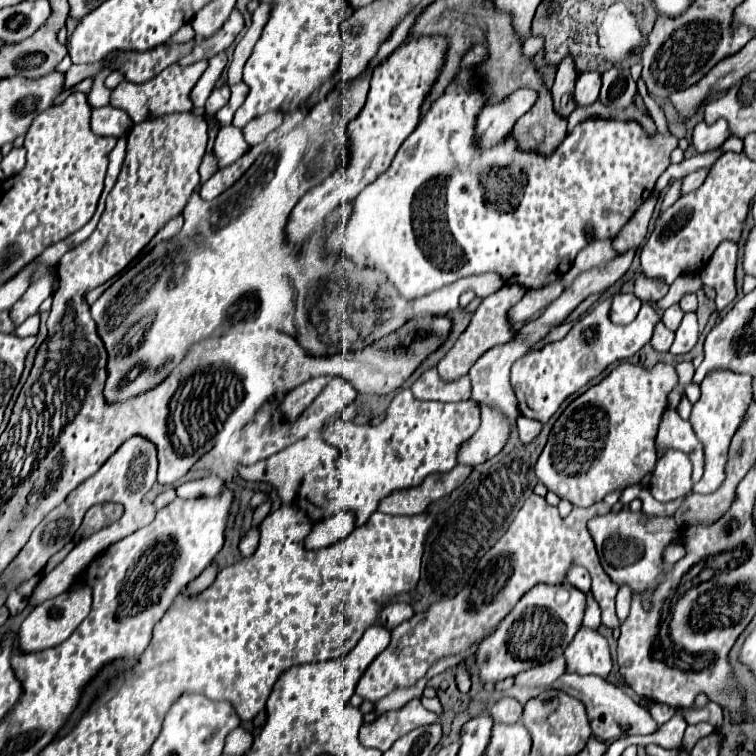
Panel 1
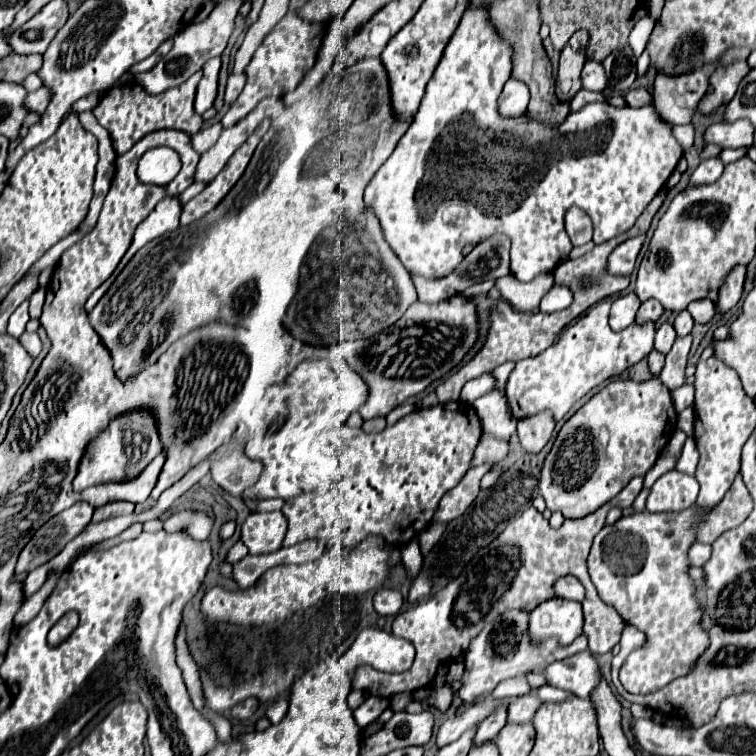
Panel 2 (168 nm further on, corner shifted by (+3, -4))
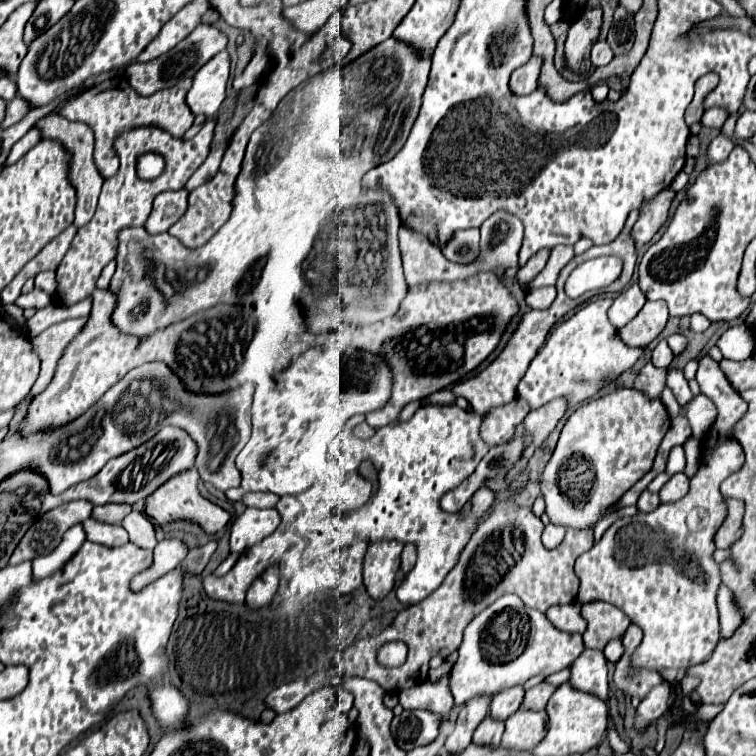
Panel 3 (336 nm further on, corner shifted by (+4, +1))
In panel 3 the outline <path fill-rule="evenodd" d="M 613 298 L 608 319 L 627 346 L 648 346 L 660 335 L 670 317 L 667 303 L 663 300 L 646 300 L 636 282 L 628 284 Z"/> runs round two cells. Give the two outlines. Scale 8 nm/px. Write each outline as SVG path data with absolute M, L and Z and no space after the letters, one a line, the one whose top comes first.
M636 282L628 284L624 291L616 293L613 298L613 304L608 310L608 319L617 330L628 325L646 303L646 297Z
M646 300L645 305L628 325L618 330L627 346L646 347L660 335L668 318L667 303L663 300Z

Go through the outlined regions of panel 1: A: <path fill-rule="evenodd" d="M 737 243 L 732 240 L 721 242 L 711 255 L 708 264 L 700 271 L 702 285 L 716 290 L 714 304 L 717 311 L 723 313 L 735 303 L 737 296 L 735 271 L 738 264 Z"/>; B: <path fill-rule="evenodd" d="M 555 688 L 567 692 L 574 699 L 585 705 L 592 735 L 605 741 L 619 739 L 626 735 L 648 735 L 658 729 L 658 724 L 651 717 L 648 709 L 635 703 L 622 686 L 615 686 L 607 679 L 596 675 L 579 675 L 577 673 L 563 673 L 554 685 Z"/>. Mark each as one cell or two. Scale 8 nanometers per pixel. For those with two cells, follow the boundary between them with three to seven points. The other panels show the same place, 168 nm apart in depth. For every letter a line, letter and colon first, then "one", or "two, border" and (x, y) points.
A: one
B: one

